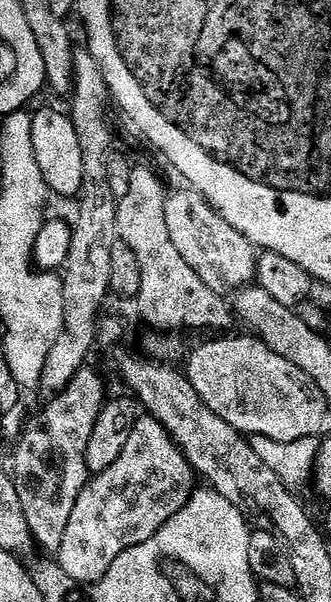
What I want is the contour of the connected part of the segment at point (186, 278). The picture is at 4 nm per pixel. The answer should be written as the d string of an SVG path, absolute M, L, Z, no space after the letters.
M134 166L131 170L131 186L127 189L126 196L117 201L117 234L119 240L126 243L135 252L142 274L142 288L135 299L137 304L141 303L141 316L153 327L150 329L161 334L201 332L204 328L210 328L213 331L210 333L213 334L224 333L229 330L224 330L224 328L229 328L235 324L230 301L222 293L211 290L211 286L207 286L207 282L203 282L203 278L199 278L199 274L195 274L195 270L191 270L191 266L187 266L187 262L180 256L179 250L175 250L175 246L171 242L171 234L167 231L166 195L166 188L161 186L160 180L151 169Z

